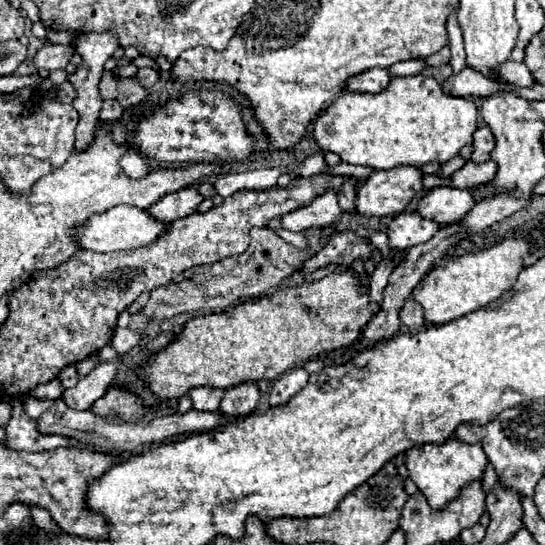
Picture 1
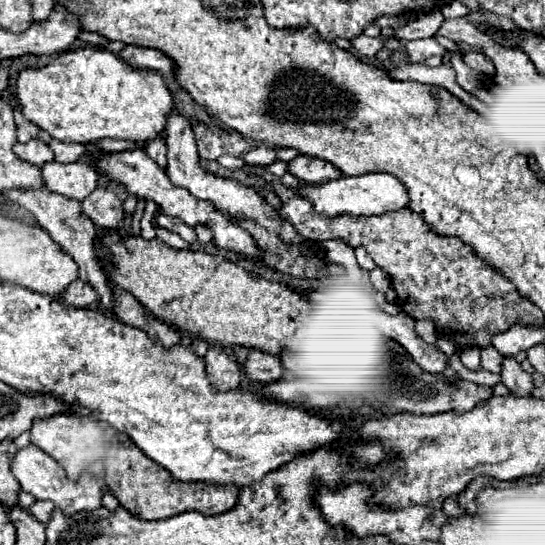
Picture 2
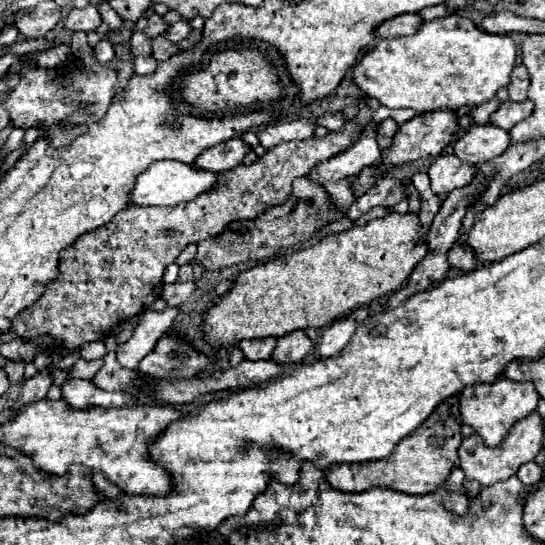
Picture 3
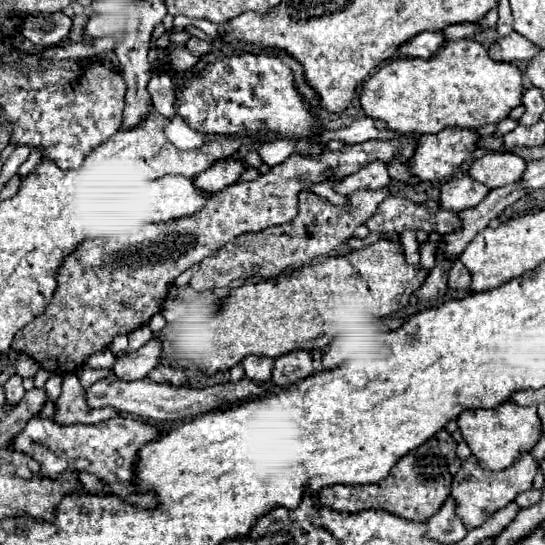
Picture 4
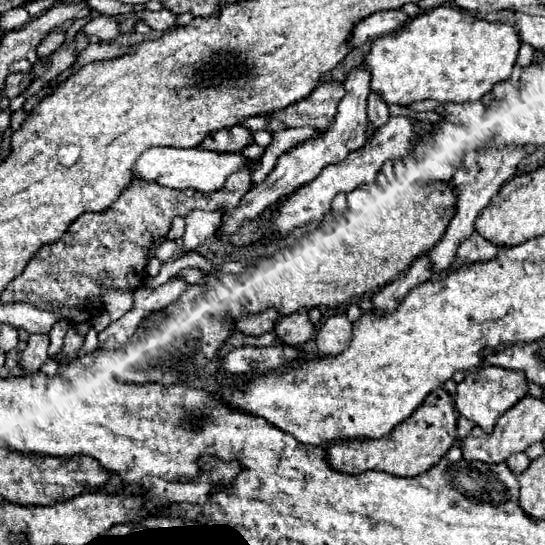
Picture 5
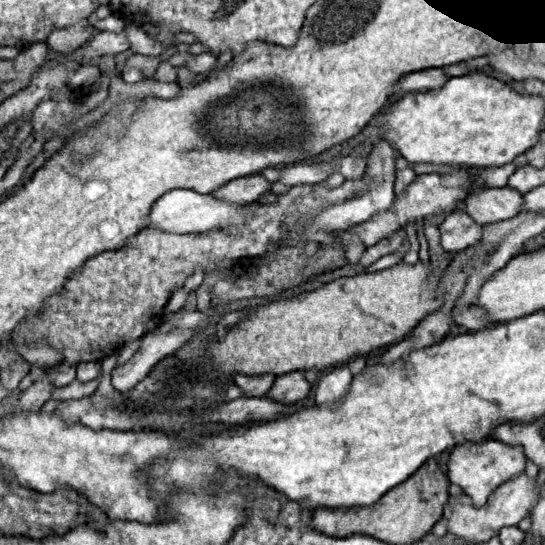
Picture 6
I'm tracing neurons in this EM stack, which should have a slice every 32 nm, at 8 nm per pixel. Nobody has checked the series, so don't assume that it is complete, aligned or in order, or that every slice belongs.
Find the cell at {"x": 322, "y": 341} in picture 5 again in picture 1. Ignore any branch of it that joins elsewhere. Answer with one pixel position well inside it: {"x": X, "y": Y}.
{"x": 292, "y": 383}

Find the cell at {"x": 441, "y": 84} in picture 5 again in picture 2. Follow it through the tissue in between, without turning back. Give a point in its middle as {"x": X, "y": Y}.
{"x": 84, "y": 96}

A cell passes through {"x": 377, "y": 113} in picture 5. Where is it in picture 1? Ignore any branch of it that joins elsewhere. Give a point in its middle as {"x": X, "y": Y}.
{"x": 346, "y": 198}

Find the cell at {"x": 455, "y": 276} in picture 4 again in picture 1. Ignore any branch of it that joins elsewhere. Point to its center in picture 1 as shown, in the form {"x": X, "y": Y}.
{"x": 411, "y": 314}

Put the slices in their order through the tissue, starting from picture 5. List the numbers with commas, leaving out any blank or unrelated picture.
5, 2, 6, 3, 1, 4

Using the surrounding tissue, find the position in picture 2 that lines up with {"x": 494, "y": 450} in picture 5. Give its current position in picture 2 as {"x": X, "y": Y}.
{"x": 67, "y": 496}

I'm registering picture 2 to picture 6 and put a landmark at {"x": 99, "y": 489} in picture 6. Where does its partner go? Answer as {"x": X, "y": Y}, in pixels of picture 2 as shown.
{"x": 453, "y": 475}

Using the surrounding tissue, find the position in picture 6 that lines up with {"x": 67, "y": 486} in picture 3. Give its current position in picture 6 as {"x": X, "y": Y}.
{"x": 50, "y": 503}

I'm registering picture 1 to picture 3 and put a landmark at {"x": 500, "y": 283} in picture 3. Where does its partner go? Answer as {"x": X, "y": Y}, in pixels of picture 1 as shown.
{"x": 453, "y": 343}

